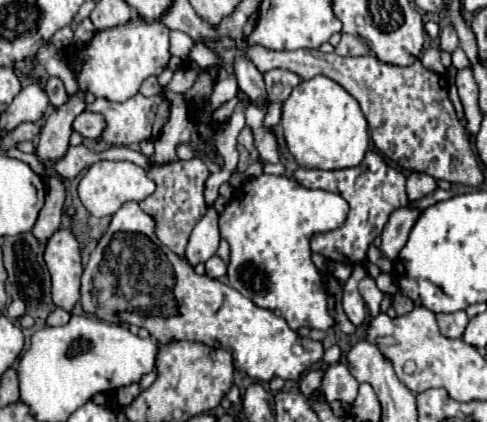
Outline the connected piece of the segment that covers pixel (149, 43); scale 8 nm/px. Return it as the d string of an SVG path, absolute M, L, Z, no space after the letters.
M134 17L130 19L126 25L114 27L114 29L106 29L106 31L98 31L94 35L94 39L84 47L84 49L76 49L72 53L72 59L82 59L84 67L78 73L78 85L90 93L94 93L96 97L104 97L108 101L126 101L130 99L134 93L138 93L142 81L150 75L160 75L164 71L164 67L168 65L170 59L170 51L168 51L168 33L170 29L166 29L162 23L146 23L142 17Z

